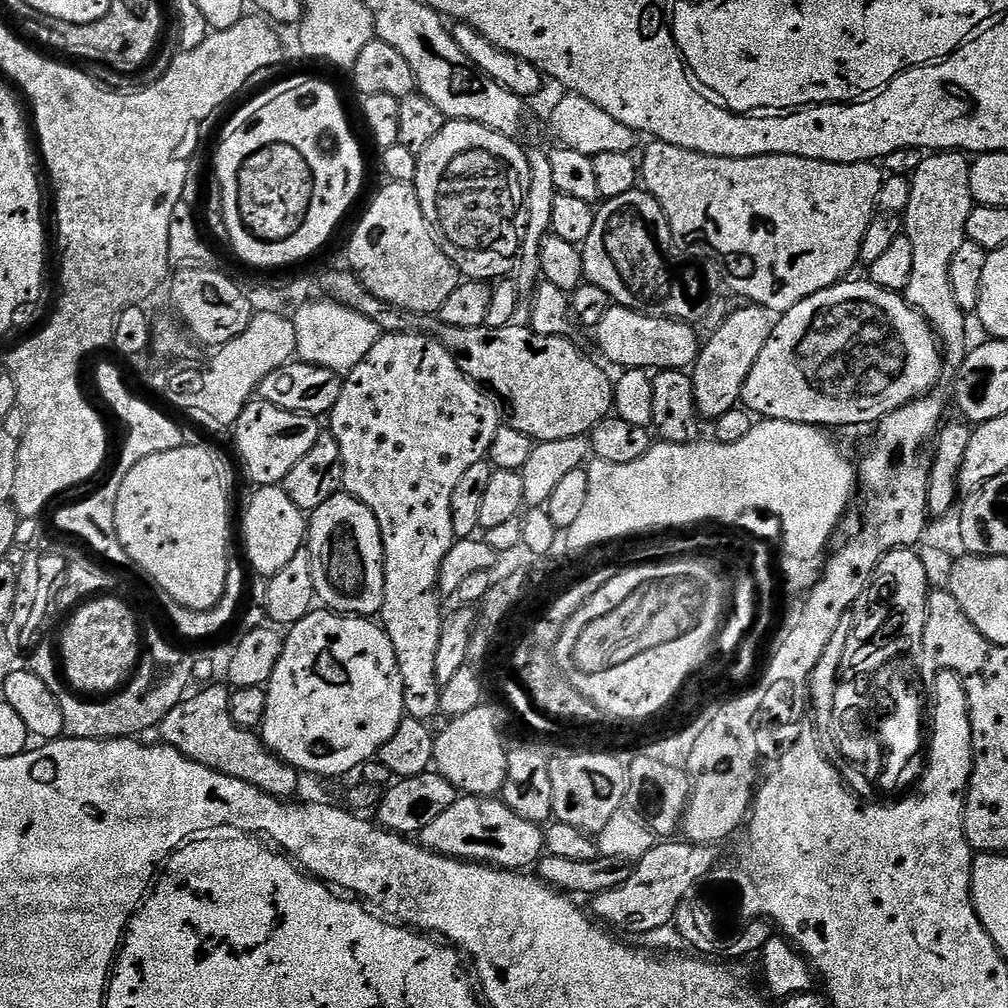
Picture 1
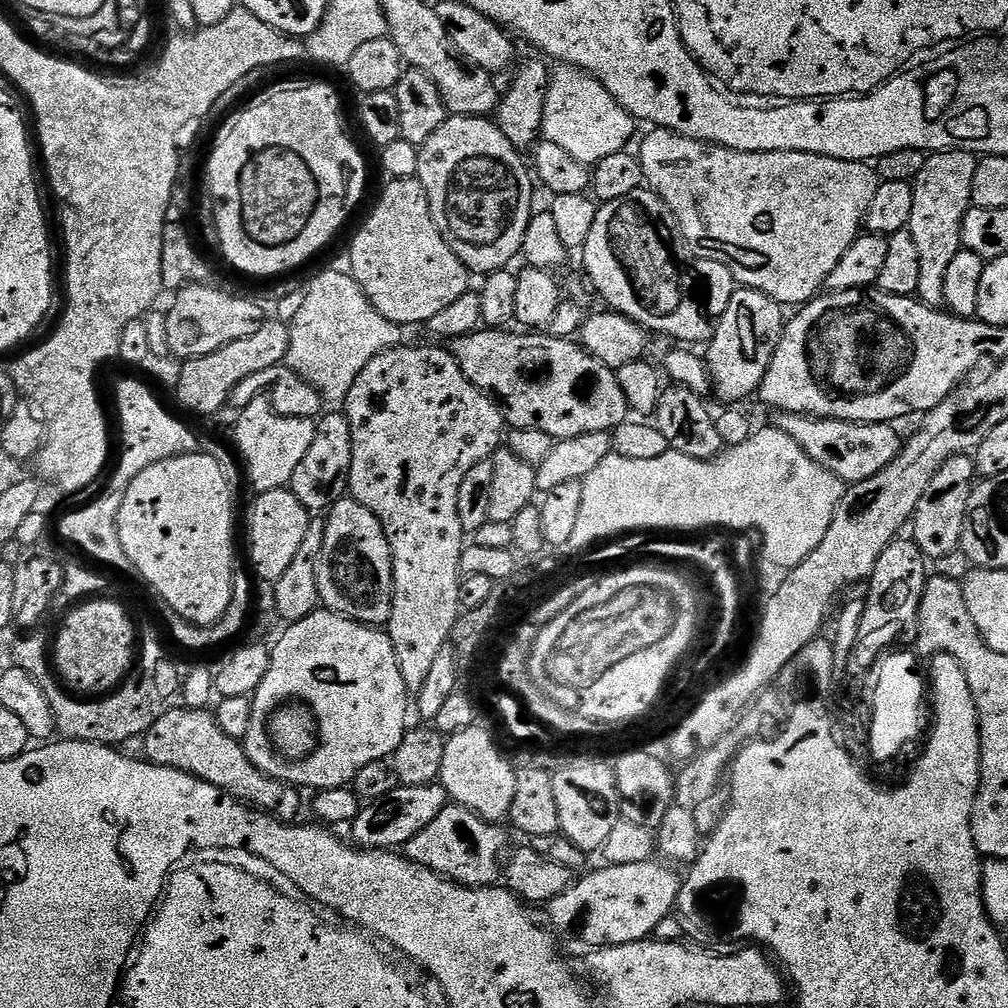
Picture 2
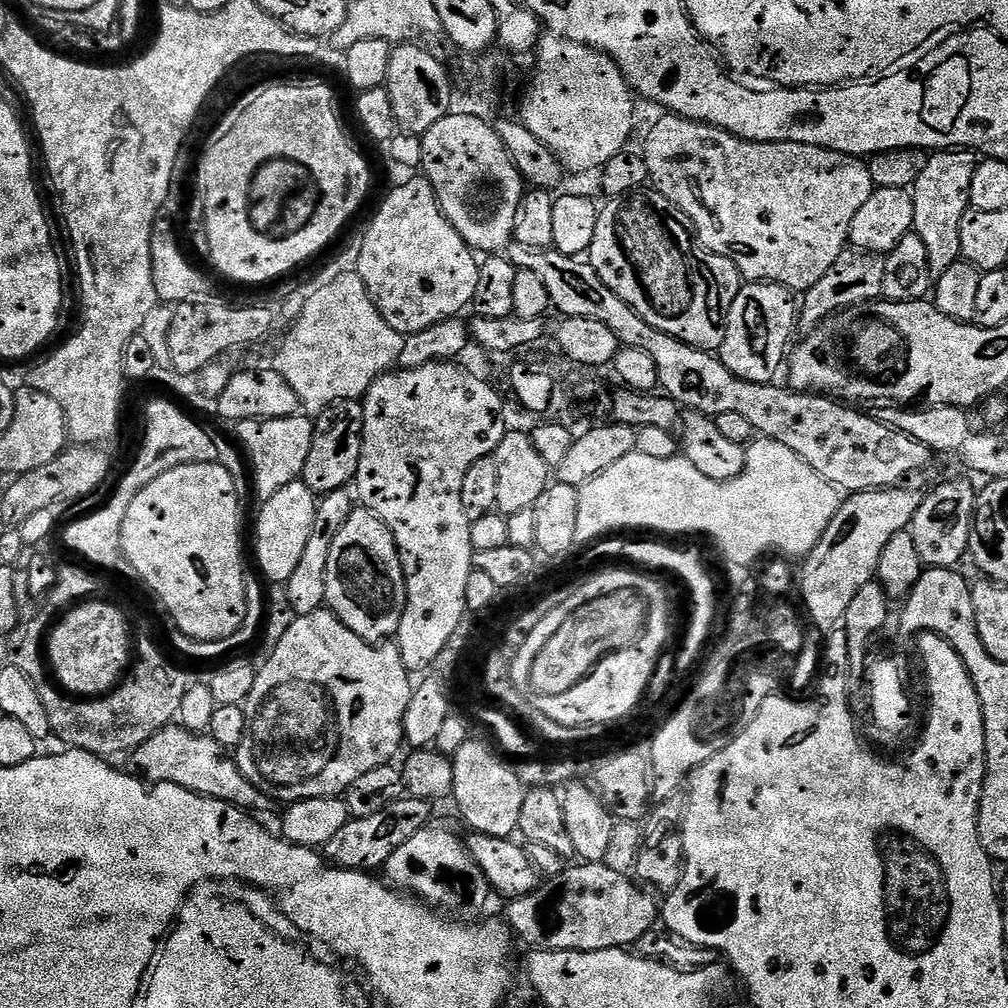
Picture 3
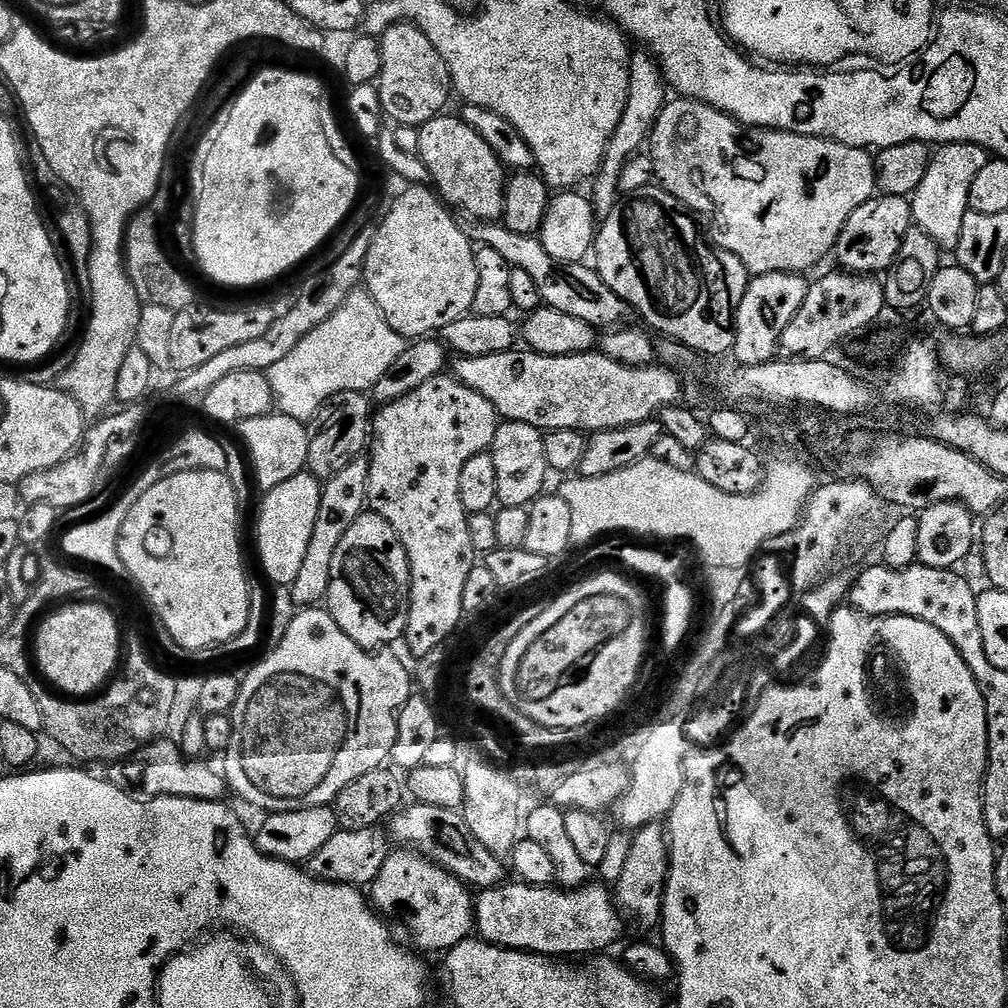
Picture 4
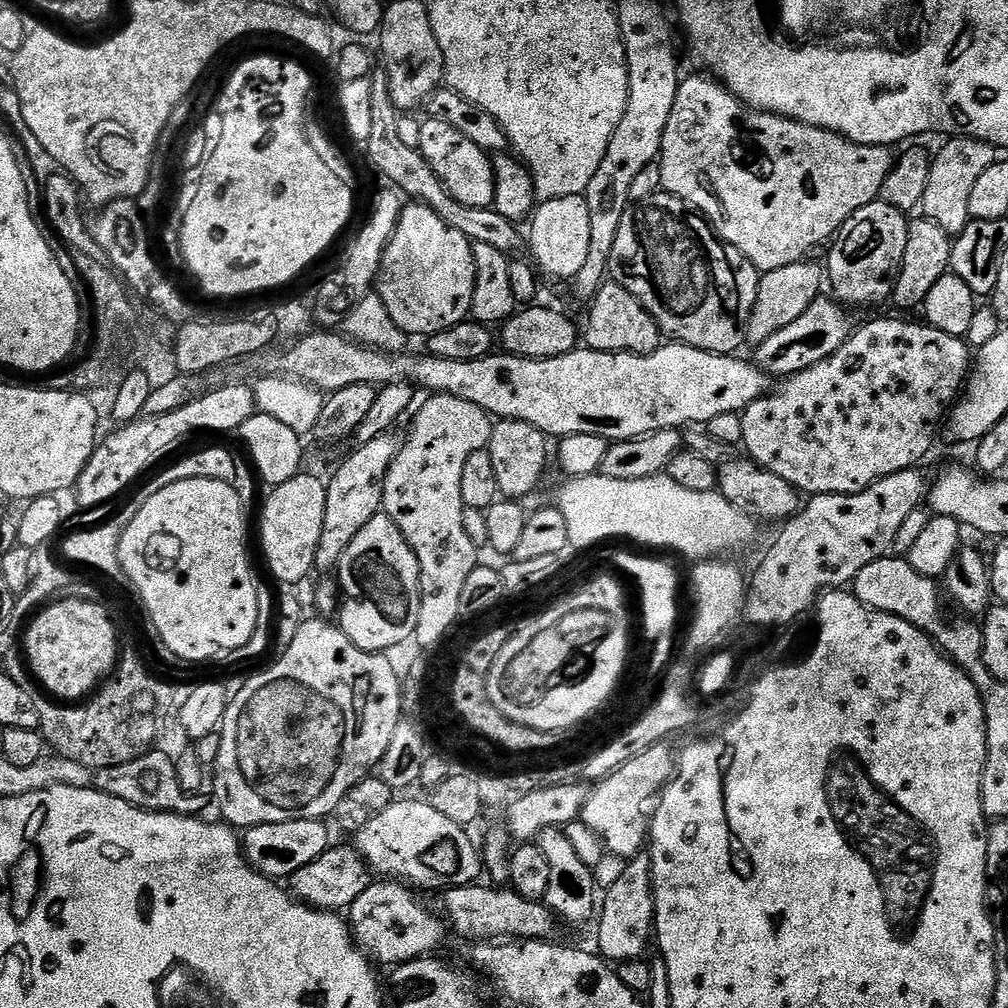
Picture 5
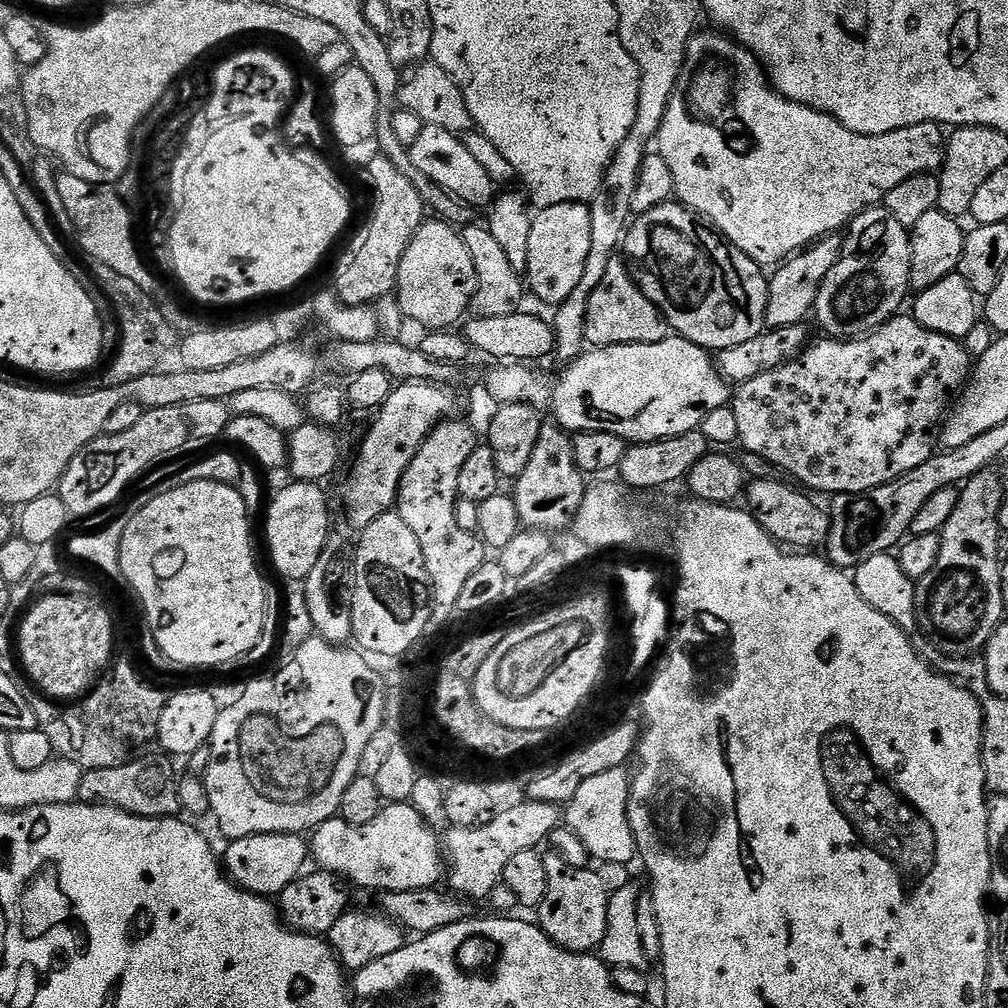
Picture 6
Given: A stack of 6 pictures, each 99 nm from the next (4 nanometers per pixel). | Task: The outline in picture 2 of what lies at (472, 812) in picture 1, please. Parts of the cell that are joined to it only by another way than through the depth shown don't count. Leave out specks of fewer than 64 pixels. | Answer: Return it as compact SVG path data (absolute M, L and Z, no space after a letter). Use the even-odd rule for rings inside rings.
M449 806L434 818L434 822L430 822L430 826L426 826L426 830L418 830L402 852L407 859L466 888L486 888L501 879L502 857L509 851L508 836L500 828L503 827L499 823L483 820L470 810Z

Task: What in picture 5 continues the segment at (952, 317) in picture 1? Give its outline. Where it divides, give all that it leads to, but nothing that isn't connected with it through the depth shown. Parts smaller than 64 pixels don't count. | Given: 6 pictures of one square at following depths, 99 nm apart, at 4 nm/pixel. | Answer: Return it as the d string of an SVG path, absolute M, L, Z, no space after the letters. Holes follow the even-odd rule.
M968 136L959 138L948 138L943 141L945 144L940 149L935 150L931 157L932 169L930 170L929 181L927 183L924 201L922 203L922 216L925 220L932 220L942 230L946 230L949 236L955 238L959 236L970 219L970 193L974 191L974 186L978 183L978 178L982 175L982 170L986 170L990 165L997 163L998 152L991 144L984 140L971 140Z

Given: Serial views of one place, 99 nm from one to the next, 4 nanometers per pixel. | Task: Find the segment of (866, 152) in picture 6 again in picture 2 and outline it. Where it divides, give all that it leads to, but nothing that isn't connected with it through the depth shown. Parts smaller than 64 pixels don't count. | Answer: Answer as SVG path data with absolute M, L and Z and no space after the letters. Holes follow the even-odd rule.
M653 127L649 132L652 133L641 142L638 149L645 185L651 191L658 193L662 202L666 202L666 206L670 206L674 218L678 218L678 226L691 251L697 257L700 255L704 260L713 260L714 263L721 264L719 267L733 273L737 281L744 280L740 281L743 287L753 288L766 294L774 298L781 306L789 306L788 304L803 306L808 301L816 299L818 293L828 283L830 270L834 270L834 266L842 262L846 250L850 250L856 237L861 235L864 219L870 210L870 202L874 202L874 194L882 183L880 176L877 175L877 169L871 163L862 160L839 160L805 152L739 152L721 144L686 138L682 134L665 128Z

